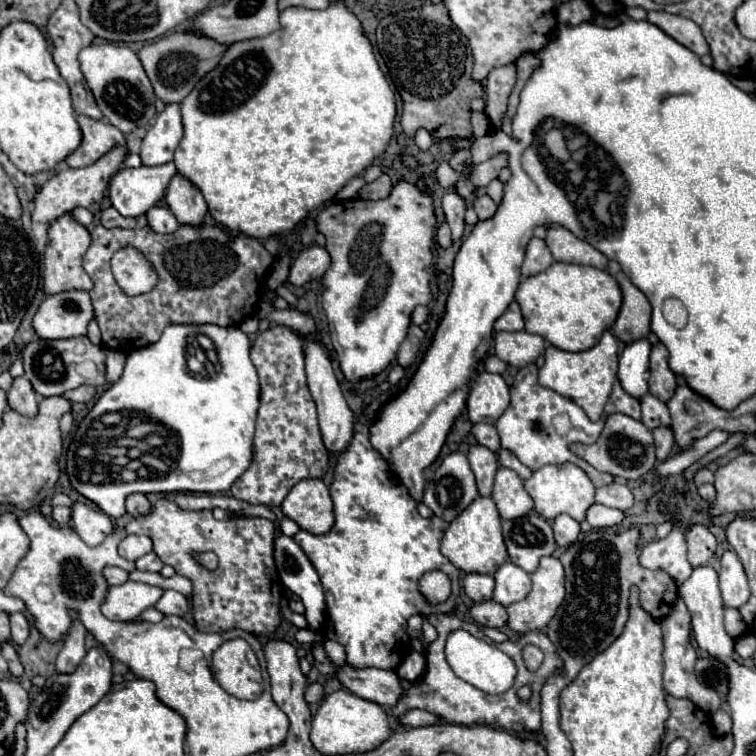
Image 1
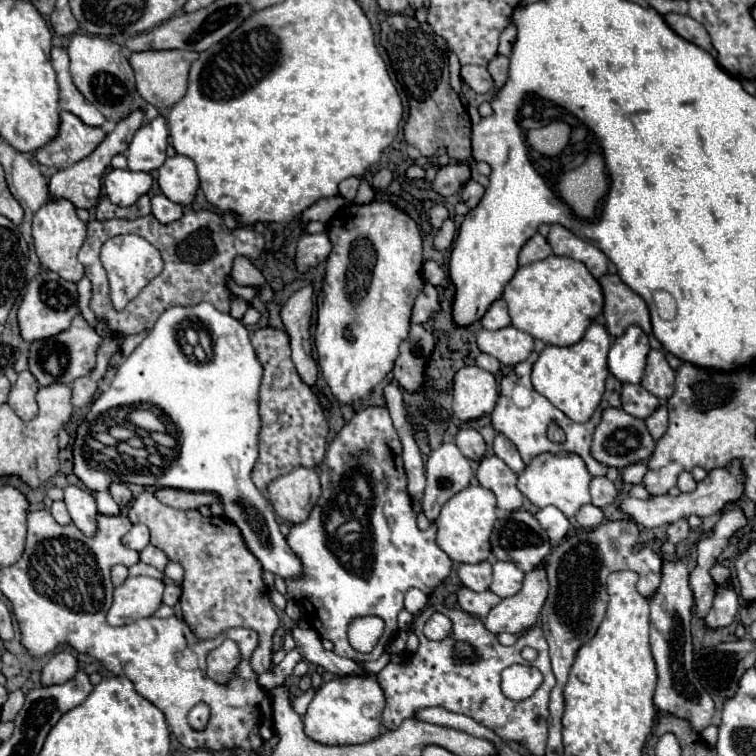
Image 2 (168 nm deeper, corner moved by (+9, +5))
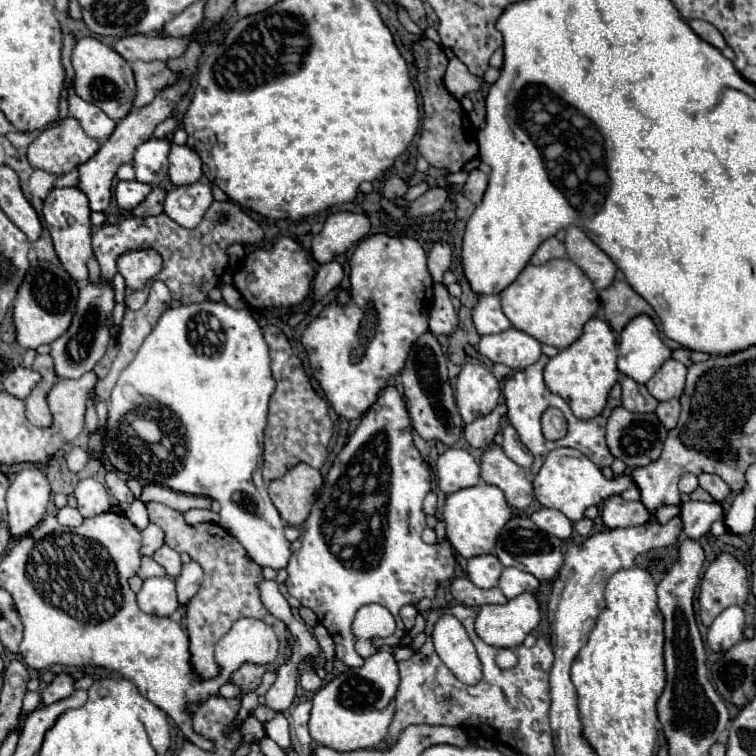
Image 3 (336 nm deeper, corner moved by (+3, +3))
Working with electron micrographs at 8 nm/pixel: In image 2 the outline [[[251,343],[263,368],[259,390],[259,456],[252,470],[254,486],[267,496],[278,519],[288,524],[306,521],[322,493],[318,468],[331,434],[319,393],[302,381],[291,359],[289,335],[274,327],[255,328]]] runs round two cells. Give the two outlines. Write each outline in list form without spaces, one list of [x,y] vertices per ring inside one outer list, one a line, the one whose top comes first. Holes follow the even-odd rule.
[[[274,327],[255,328],[251,333],[251,343],[263,368],[263,378],[259,390],[259,414],[261,429],[259,433],[259,456],[252,470],[254,486],[267,494],[267,485],[277,477],[287,475],[297,467],[318,469],[324,460],[327,444],[331,434],[326,416],[327,408],[321,405],[319,393],[302,381],[291,359],[289,335],[282,329]]]
[[[297,467],[267,485],[267,500],[278,519],[288,524],[306,521],[322,493],[318,469]]]

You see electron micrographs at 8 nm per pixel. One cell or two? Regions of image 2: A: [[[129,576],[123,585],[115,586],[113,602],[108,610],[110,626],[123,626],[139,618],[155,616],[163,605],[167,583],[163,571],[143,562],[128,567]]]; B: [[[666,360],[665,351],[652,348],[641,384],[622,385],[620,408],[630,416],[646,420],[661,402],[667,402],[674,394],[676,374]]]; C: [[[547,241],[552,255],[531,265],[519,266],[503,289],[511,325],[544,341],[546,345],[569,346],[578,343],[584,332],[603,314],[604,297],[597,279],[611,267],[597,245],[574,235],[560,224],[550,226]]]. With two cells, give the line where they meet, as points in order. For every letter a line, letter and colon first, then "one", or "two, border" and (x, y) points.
A: two, border (129, 576), (147, 575), (164, 579)
B: two, border (641, 384), (651, 392), (661, 401)
C: two, border (553, 254), (569, 256), (579, 260), (596, 279)

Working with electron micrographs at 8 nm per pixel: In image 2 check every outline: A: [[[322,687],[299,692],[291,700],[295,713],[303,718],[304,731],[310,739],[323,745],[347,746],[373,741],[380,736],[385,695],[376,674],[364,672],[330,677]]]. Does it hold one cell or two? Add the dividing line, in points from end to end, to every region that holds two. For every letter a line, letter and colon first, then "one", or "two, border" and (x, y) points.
A: two, border (316, 687), (309, 702), (303, 717)

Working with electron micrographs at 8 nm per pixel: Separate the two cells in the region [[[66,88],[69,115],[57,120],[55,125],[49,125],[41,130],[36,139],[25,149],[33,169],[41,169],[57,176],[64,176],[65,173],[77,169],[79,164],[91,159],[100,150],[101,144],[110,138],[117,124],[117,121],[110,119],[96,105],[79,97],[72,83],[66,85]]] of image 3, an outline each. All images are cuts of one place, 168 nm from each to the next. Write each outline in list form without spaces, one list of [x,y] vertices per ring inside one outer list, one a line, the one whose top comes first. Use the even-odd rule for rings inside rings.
[[[71,83],[66,85],[68,112],[71,117],[76,118],[82,126],[85,133],[100,144],[107,141],[114,132],[117,121],[114,121],[101,111],[100,108],[76,94],[75,86]]]
[[[70,114],[62,119],[57,120],[55,125],[49,125],[41,130],[36,139],[25,149],[27,159],[33,169],[52,173],[57,176],[64,176],[73,169],[77,169],[79,164],[86,163],[95,153],[100,150],[101,144],[96,139],[89,137],[76,118]]]

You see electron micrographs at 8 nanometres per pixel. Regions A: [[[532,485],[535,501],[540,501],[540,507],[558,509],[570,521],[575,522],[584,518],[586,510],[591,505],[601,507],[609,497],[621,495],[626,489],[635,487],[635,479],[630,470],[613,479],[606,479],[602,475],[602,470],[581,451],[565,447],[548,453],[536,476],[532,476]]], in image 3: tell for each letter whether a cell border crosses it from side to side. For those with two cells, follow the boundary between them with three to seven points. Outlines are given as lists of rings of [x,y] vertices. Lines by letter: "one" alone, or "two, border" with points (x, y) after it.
A: one

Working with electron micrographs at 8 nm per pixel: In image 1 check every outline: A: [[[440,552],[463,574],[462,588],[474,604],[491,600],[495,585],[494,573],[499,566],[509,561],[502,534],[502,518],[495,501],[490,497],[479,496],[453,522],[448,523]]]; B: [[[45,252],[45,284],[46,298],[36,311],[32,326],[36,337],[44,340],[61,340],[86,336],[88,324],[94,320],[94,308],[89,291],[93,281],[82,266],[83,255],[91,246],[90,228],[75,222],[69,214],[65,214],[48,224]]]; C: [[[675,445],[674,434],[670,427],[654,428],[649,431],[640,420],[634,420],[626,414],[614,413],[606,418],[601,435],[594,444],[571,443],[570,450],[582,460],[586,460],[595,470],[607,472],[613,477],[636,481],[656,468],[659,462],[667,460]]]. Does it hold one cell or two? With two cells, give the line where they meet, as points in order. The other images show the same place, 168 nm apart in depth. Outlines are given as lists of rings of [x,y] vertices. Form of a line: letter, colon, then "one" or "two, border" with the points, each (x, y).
A: two, border (463, 575), (472, 572), (493, 575)
B: two, border (88, 291), (69, 289), (47, 296)
C: two, border (652, 431), (655, 459), (658, 462)

